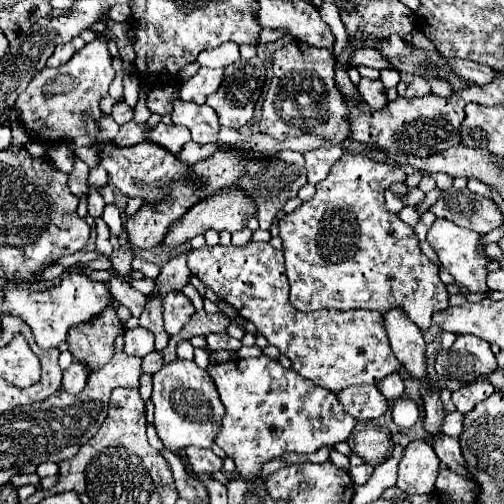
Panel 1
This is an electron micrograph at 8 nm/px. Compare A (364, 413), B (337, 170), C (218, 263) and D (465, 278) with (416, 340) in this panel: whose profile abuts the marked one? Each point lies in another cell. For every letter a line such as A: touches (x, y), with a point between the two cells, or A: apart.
A: apart
B: touches (406, 315)
C: touches (389, 341)
D: apart

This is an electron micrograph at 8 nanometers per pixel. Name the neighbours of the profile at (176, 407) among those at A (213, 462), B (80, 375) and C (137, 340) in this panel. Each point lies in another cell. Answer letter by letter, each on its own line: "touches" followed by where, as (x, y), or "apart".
A: touches (198, 447)
B: apart
C: apart

